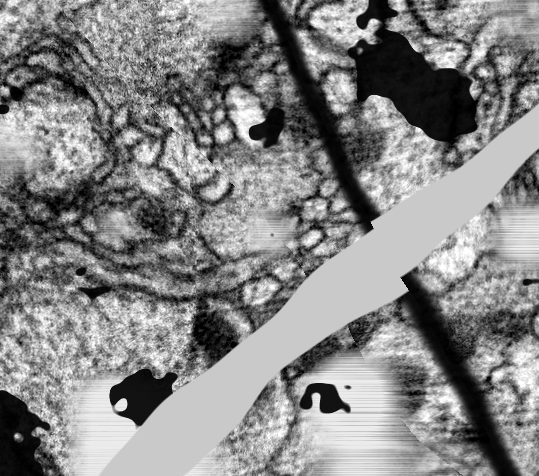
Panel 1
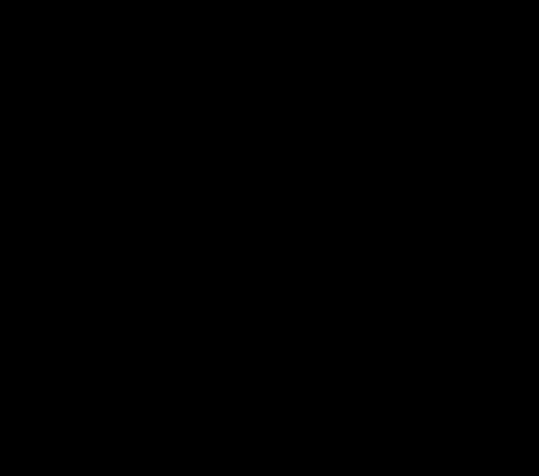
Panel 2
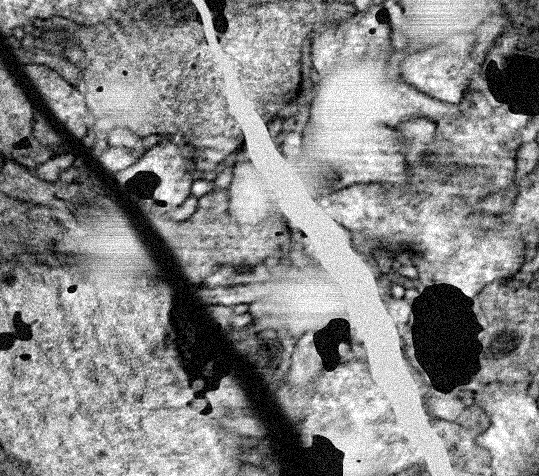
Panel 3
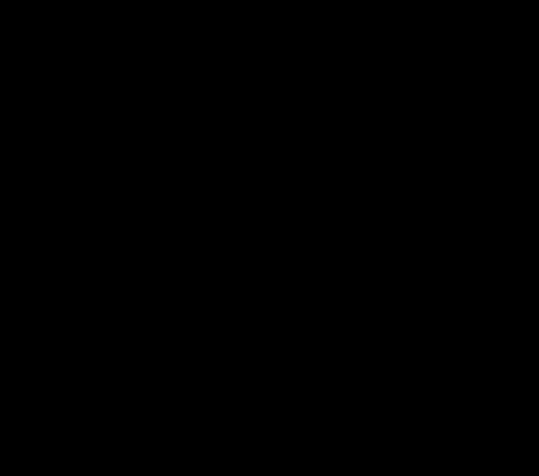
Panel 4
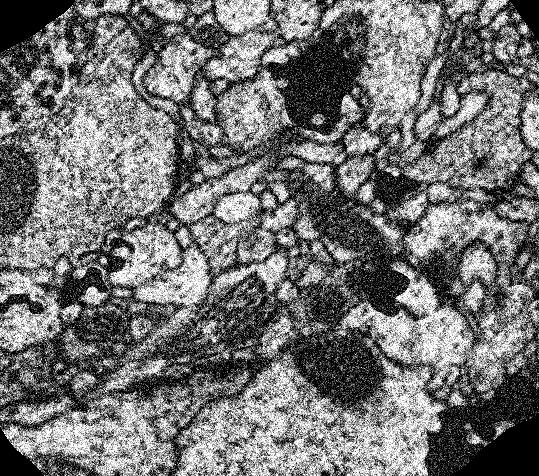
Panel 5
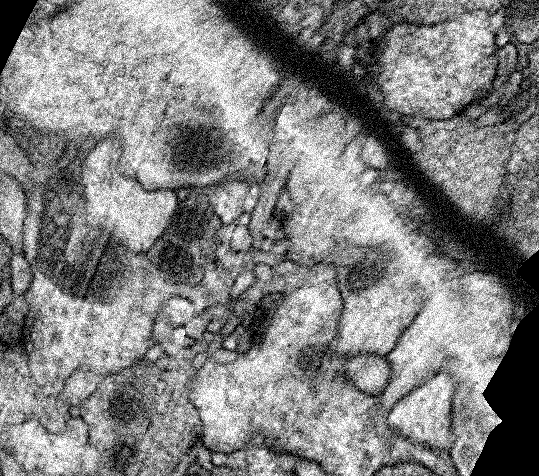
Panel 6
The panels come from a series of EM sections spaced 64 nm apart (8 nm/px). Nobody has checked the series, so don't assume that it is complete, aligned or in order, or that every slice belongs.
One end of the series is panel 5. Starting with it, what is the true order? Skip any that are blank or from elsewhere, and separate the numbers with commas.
5, 3, 6, 1

